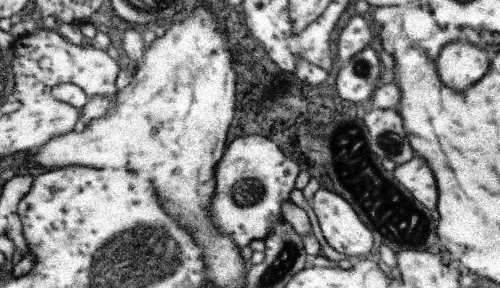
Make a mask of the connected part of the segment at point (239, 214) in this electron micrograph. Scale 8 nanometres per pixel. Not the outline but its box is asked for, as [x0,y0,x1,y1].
[209,135,301,247]

